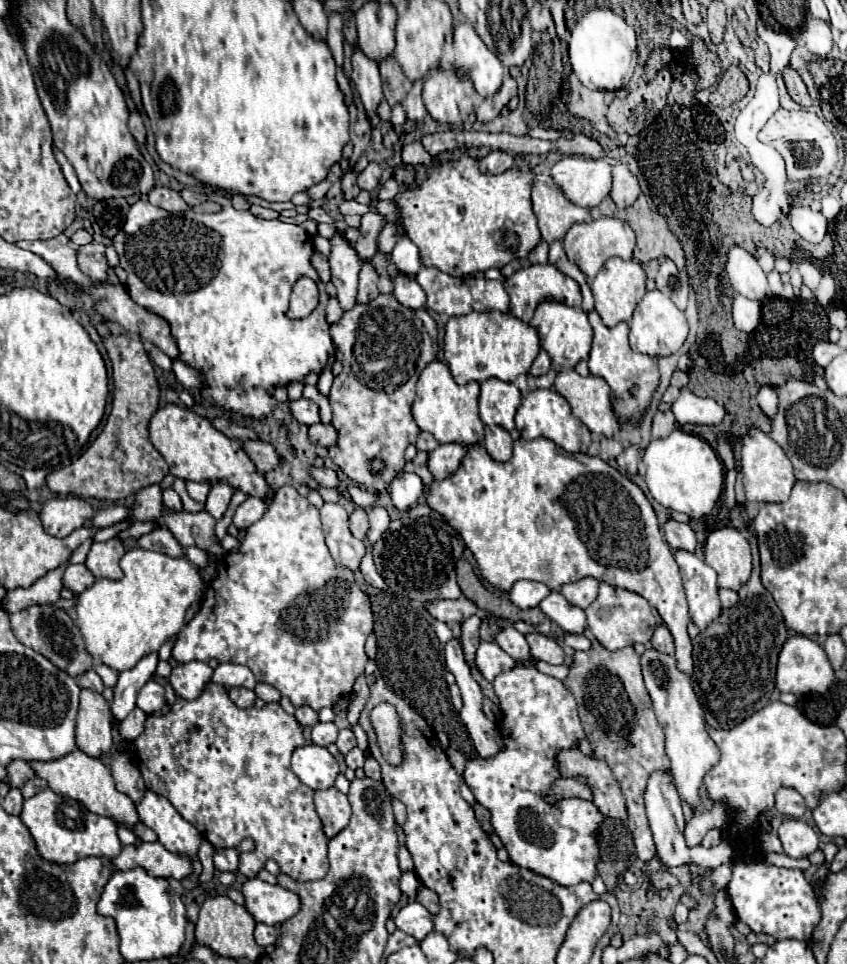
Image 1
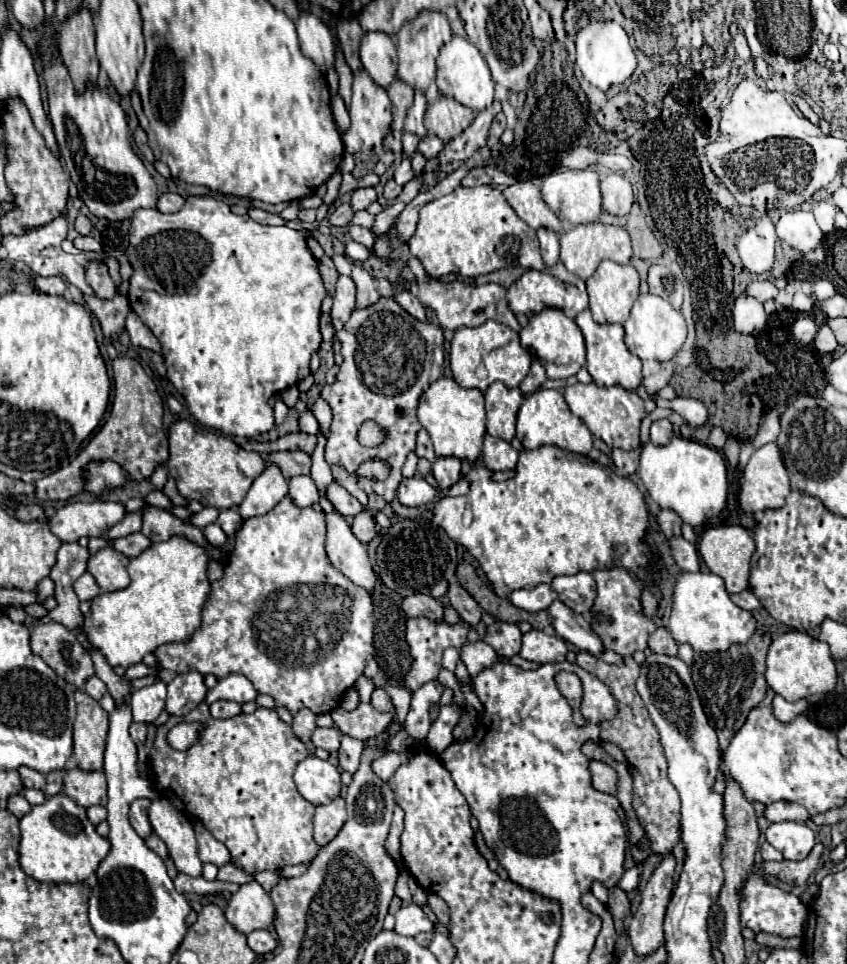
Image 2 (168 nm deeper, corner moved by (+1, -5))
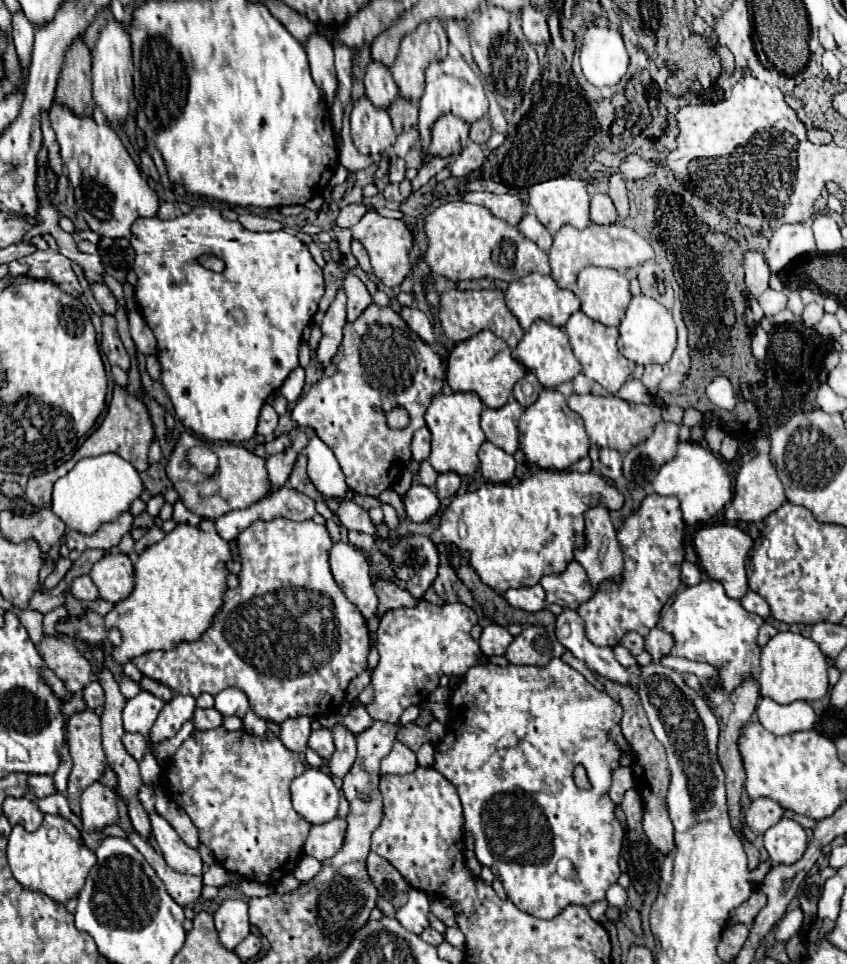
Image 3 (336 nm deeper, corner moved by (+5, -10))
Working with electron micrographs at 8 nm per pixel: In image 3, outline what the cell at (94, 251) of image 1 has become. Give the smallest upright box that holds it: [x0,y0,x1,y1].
[90,283,116,313]

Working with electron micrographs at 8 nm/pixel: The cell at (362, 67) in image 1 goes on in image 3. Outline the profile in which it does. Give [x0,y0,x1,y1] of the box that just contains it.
[352,97,396,155]

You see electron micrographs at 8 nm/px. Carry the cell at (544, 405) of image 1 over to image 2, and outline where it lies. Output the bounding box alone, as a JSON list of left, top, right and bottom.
[518,390,592,454]

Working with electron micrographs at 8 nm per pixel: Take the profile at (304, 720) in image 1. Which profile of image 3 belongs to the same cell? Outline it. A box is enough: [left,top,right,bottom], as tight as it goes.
[280,717,312,753]

